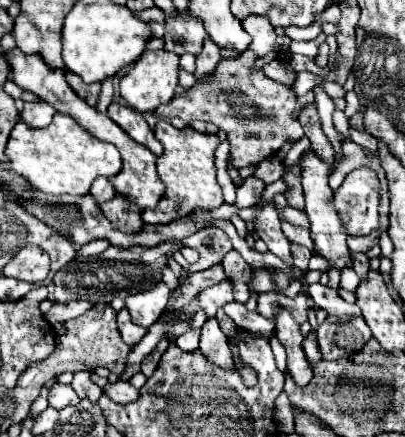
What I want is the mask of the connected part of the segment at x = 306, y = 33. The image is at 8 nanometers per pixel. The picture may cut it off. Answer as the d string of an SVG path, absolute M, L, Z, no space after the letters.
M314 22L314 24L306 26L306 28L286 28L286 34L292 40L314 40L322 32L322 24L324 22Z

